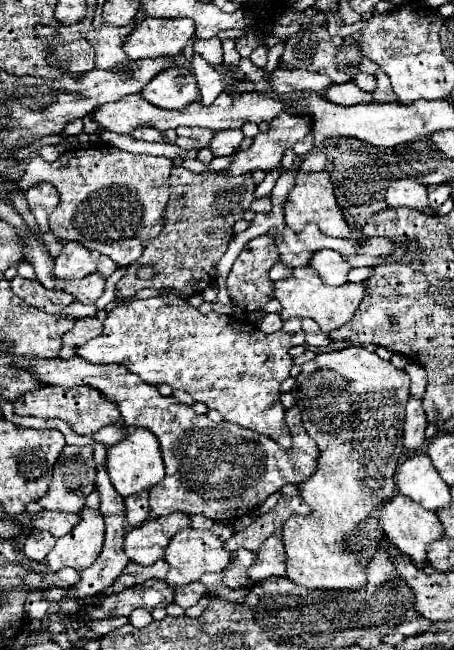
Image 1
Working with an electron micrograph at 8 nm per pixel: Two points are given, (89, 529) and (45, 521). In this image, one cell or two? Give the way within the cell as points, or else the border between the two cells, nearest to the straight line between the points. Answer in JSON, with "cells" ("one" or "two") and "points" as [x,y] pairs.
{"cells":"two","points":[[56,538],[63,537],[63,535],[67,535],[67,533],[70,533],[80,522],[82,522],[82,517],[80,513]]}

